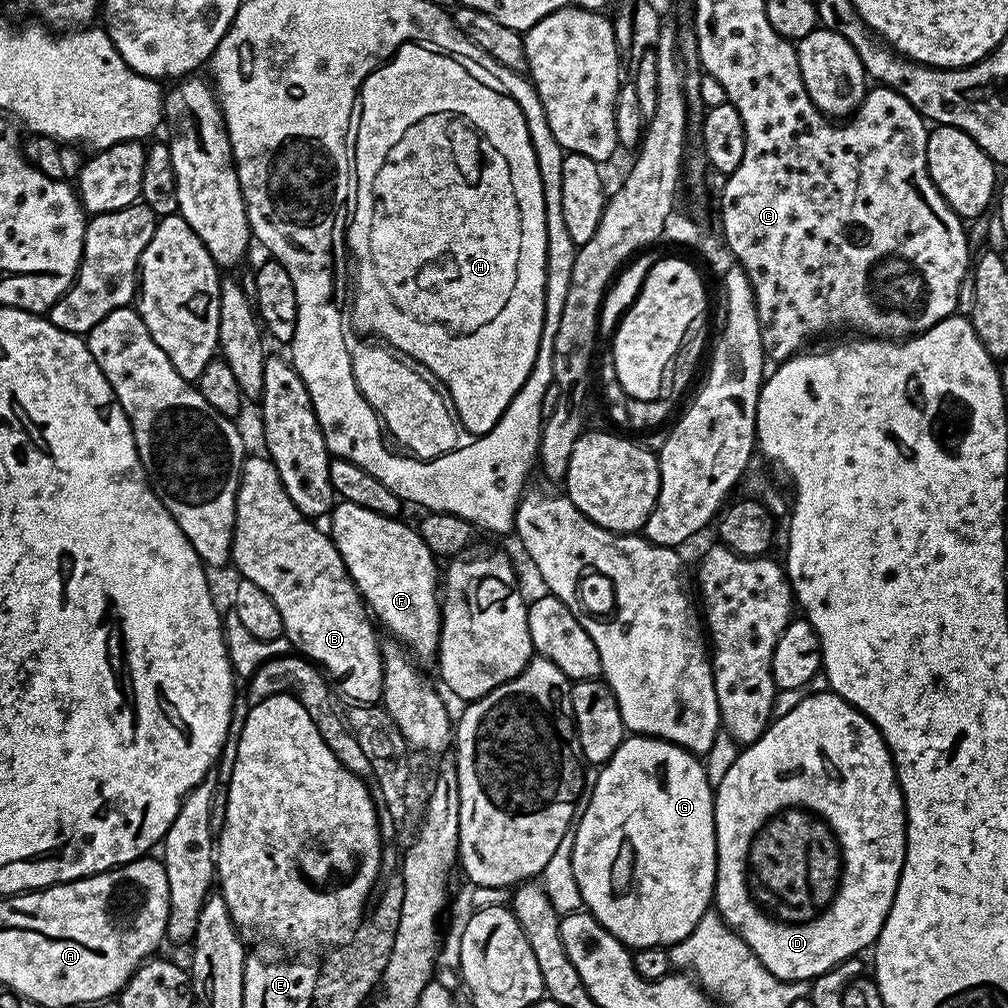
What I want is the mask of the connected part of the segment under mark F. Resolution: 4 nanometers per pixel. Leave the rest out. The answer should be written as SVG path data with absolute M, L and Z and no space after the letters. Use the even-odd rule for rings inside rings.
M350 501L337 503L330 513L331 520L331 538L371 615L379 623L381 620L392 631L389 633L399 640L413 657L435 657L440 647L442 623L442 600L438 595L438 589L442 584L442 572L439 567L436 569L437 557L427 548L419 531L413 525L411 528L410 525L403 524L400 518L383 516Z

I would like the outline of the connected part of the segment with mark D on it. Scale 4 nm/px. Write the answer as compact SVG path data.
M825 690L823 692L812 692L805 695L802 702L798 702L798 706L794 706L794 710L790 710L790 714L785 716L776 716L775 719L769 723L767 730L759 736L756 741L747 746L741 747L739 751L735 753L732 765L724 772L724 777L721 778L720 784L715 785L714 788L714 803L716 806L716 894L714 897L715 911L720 913L720 919L728 925L729 928L734 929L741 938L746 942L746 946L750 946L750 950L754 950L754 954L762 962L762 966L766 966L766 970L770 970L770 974L774 974L779 980L802 980L805 982L811 982L816 979L817 976L826 974L836 965L840 964L844 960L850 960L861 955L860 951L864 947L875 945L876 939L880 937L880 931L882 926L886 922L888 917L888 911L890 906L894 902L896 897L896 891L898 890L898 882L900 881L900 875L904 869L904 851L908 845L908 817L904 811L904 795L900 789L900 782L896 779L896 766L892 763L892 754L888 751L886 742L882 738L882 734L877 728L867 720L859 712L857 708L846 703L841 696L836 695L831 690Z

